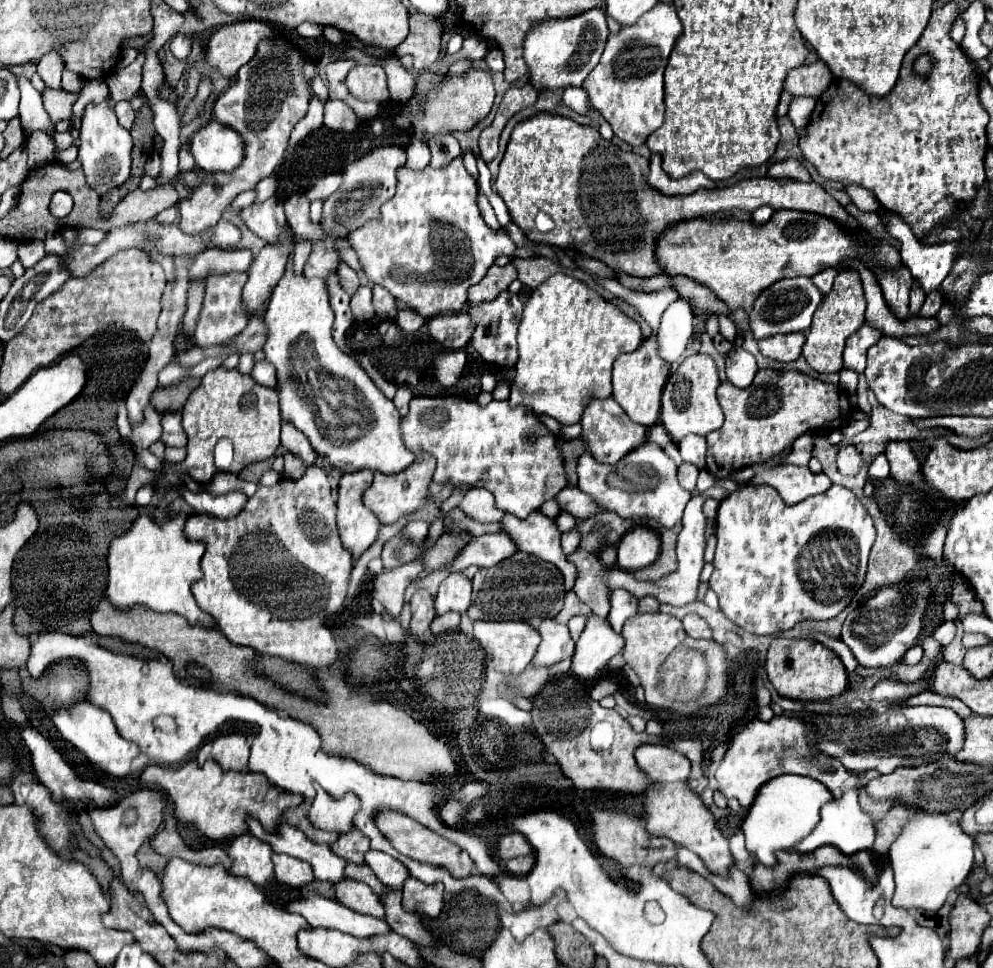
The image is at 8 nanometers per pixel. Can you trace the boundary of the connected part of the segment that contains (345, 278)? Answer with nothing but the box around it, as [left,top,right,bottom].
[338,261,360,295]

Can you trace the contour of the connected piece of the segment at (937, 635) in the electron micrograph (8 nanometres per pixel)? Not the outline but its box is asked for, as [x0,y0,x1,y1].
[932,621,956,647]

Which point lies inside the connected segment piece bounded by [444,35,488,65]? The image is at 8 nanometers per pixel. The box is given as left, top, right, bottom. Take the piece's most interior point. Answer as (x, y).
(475, 47)

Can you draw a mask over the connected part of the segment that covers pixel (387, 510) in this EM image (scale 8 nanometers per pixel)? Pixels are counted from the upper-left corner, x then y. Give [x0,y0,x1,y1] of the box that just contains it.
[364,453,434,525]

